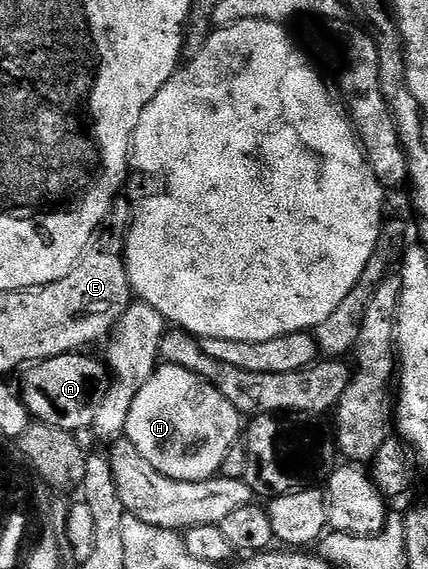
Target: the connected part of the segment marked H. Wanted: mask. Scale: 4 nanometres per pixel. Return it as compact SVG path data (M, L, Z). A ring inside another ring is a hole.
M182 364L176 366L161 365L142 384L142 392L134 400L130 407L130 420L126 420L126 436L162 472L167 478L173 478L179 482L204 482L207 478L217 477L228 458L228 453L237 446L242 438L242 415L239 410L222 396L222 392L214 384L204 379L202 374L195 374L186 369Z

